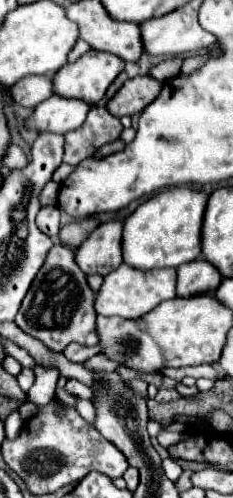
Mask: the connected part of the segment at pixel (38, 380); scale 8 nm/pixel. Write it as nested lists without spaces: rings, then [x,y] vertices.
[[[43,365],[35,366],[35,382],[33,387],[27,391],[27,397],[35,405],[47,405],[55,399],[55,390],[59,379],[59,372],[55,368],[46,368]]]

